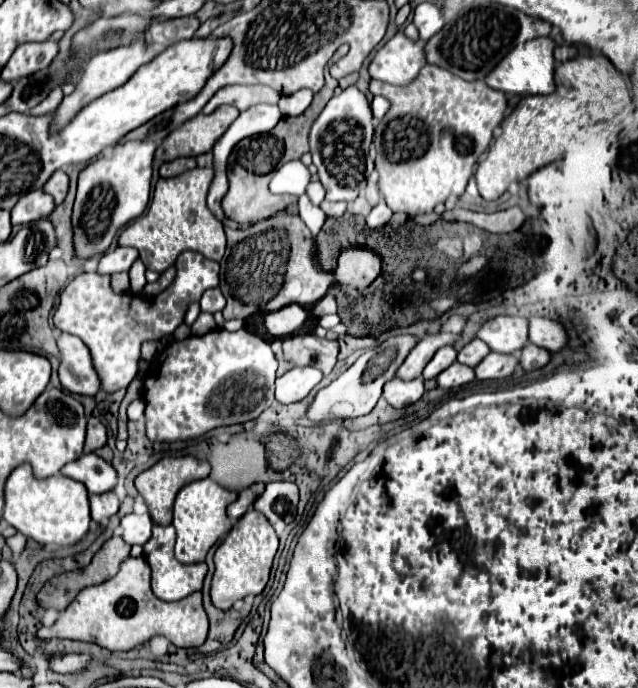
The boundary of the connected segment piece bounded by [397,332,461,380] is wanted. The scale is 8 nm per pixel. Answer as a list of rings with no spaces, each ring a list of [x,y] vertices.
[[[439,332],[439,334],[427,334],[423,336],[417,346],[409,352],[401,368],[397,370],[397,376],[403,380],[419,378],[421,370],[427,366],[427,362],[433,358],[433,354],[441,346],[455,346],[461,340],[461,334],[449,334],[449,332]]]

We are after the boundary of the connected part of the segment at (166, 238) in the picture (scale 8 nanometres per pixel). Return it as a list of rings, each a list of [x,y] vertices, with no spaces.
[[[193,168],[177,178],[161,178],[155,186],[149,210],[123,230],[119,236],[119,246],[137,248],[143,264],[155,272],[165,272],[173,266],[183,250],[193,250],[219,262],[225,254],[225,232],[223,224],[207,208],[207,194],[213,176],[213,168]]]

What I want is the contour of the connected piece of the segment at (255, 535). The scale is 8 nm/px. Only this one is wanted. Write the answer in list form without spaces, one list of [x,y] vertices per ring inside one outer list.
[[[249,510],[243,514],[237,524],[229,530],[227,538],[219,544],[215,552],[215,574],[211,582],[211,600],[215,606],[221,610],[227,610],[233,606],[235,600],[241,600],[249,594],[261,594],[267,580],[269,580],[269,570],[273,556],[277,552],[279,540],[273,530],[273,526],[259,514],[257,510]]]

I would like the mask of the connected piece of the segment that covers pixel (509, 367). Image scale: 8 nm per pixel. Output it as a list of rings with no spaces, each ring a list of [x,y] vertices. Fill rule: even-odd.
[[[489,352],[477,366],[475,366],[475,378],[477,380],[499,380],[513,374],[517,366],[517,358],[511,354],[499,354]]]

